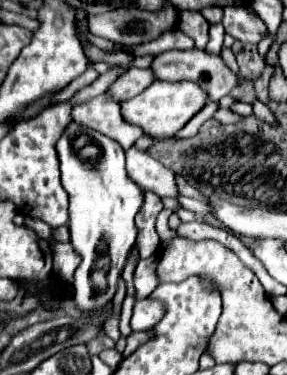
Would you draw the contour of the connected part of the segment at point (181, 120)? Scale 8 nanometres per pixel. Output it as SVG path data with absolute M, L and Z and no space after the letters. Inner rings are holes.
M154 81L148 89L144 89L144 93L122 101L122 117L124 121L138 125L144 135L148 135L150 139L158 141L158 139L170 139L174 137L208 101L208 97L204 97L204 91L200 91L200 87L196 87L196 83L160 83Z

